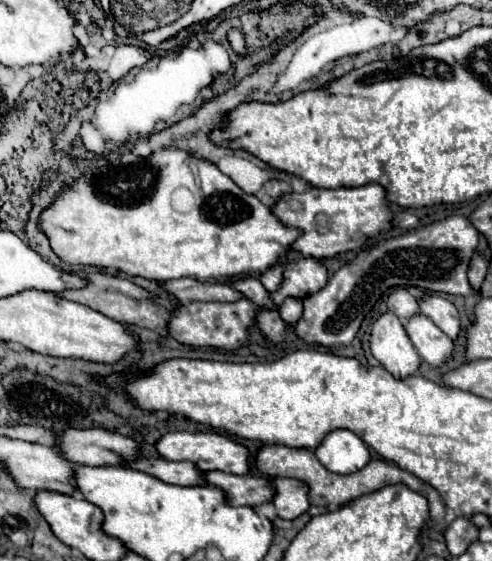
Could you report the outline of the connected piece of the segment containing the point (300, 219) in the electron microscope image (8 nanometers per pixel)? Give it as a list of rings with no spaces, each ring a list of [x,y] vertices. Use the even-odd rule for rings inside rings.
[[[378,184],[358,188],[310,188],[306,192],[282,194],[272,206],[272,214],[288,228],[302,230],[302,236],[290,246],[302,256],[330,258],[348,250],[362,248],[370,238],[392,228],[392,212],[384,200],[384,190]]]

